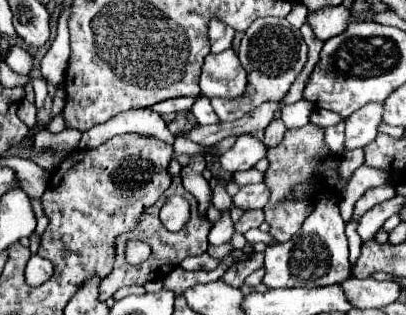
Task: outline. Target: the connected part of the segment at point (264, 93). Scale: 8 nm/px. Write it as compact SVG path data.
M263 17L245 31L239 47L239 61L247 71L247 91L239 99L211 99L211 105L221 121L241 119L265 101L281 101L307 61L307 45L301 31L295 29L287 19Z

